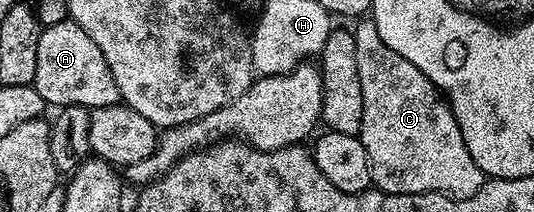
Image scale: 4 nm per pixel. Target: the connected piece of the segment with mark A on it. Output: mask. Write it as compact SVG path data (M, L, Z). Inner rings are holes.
M72 20L63 24L51 24L42 29L39 36L39 56L35 56L35 80L33 87L43 100L53 108L63 106L115 106L121 102L121 93L99 52L99 44L79 28Z

